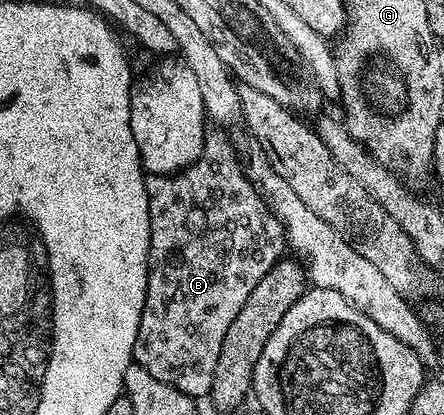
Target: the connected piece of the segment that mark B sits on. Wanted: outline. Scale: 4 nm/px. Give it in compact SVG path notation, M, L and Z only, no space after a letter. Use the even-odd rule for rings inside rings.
M211 134L204 138L203 156L196 163L191 164L184 171L178 172L174 177L151 177L147 179L149 221L151 222L151 244L147 258L147 296L143 306L143 316L137 329L133 359L149 373L153 373L153 377L157 377L157 381L165 381L176 387L181 393L192 397L210 396L213 373L217 369L217 357L221 357L221 344L225 341L225 333L229 333L229 325L233 325L237 313L241 313L245 301L249 301L249 293L253 293L257 281L261 281L261 277L265 277L265 273L269 273L269 269L273 269L273 265L284 258L285 255L285 232L282 222L265 202L264 196L257 190L256 184L252 180L251 183L247 180L242 165L235 160L235 151L231 148L230 141L223 135Z

